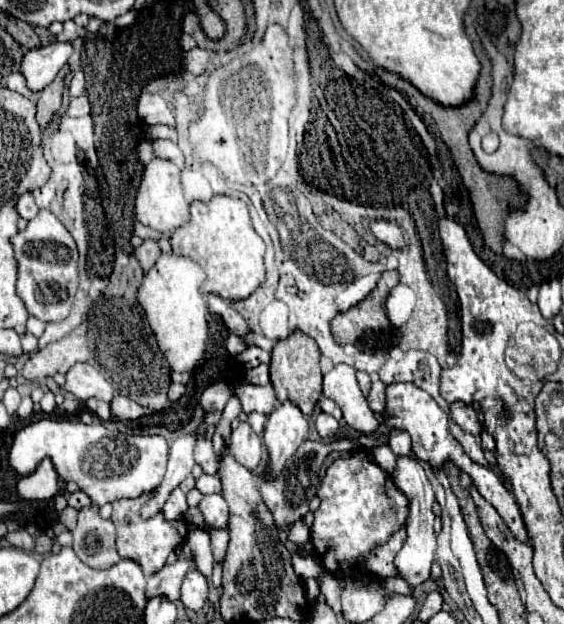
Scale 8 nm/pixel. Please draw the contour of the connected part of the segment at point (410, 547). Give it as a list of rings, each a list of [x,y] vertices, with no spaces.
[[[413,456],[397,458],[397,468],[393,472],[393,480],[395,480],[395,486],[411,500],[411,508],[409,508],[409,516],[407,516],[407,540],[405,540],[401,552],[395,556],[395,566],[399,572],[399,578],[403,578],[411,588],[415,588],[415,586],[423,584],[425,580],[429,580],[429,576],[431,576],[431,564],[433,564],[433,554],[435,554],[435,546],[437,546],[435,532],[433,532],[435,516],[431,512],[435,494],[425,476],[421,462]]]

